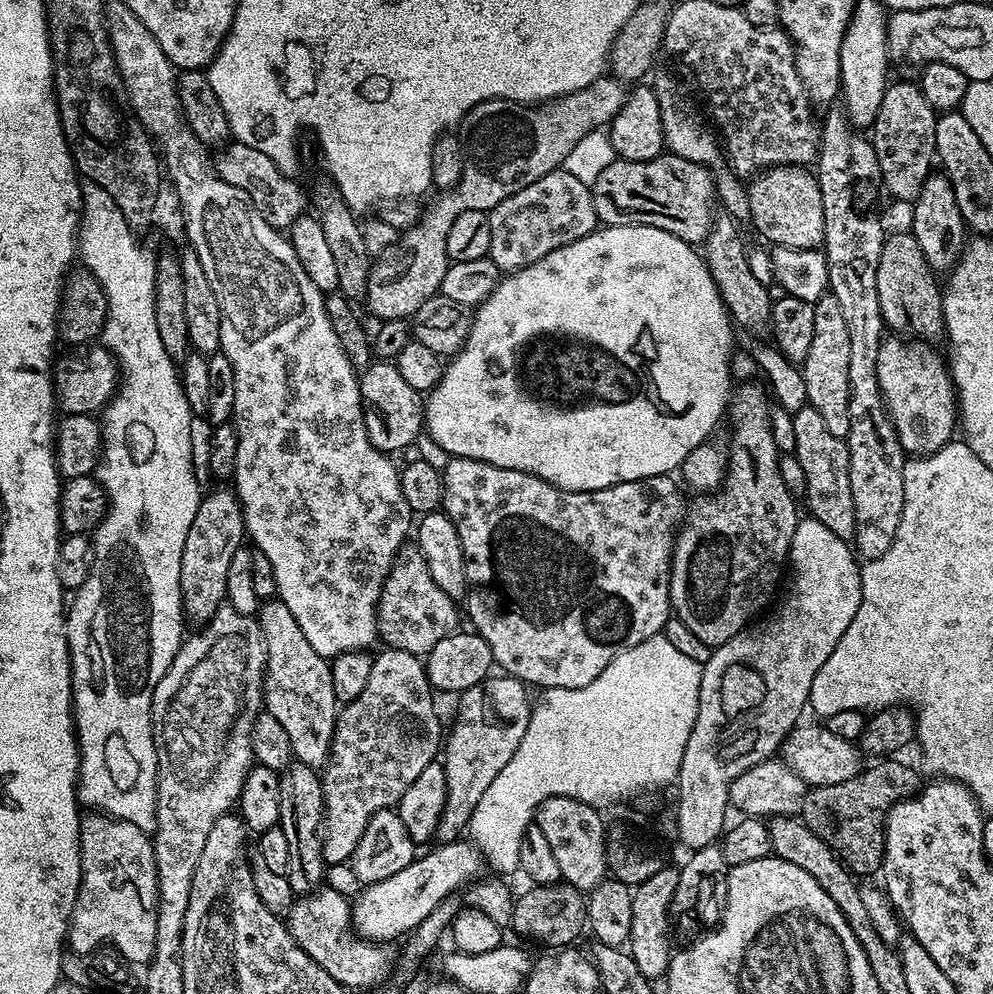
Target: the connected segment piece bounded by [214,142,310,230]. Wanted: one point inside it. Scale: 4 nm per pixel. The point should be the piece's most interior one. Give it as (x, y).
(271, 190)

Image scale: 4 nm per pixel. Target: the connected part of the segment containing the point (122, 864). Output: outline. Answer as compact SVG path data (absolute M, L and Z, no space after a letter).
M99 810L93 813L93 816L85 815L80 822L80 889L68 925L67 947L74 952L94 952L111 946L129 965L147 965L154 954L154 934L158 930L158 878L153 841L149 833L134 826L134 822L120 820Z

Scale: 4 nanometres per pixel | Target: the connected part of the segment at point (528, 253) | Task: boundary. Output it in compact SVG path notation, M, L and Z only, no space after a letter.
M563 170L546 174L546 178L538 178L538 182L534 182L530 186L518 190L518 194L510 194L510 198L498 202L498 206L494 206L491 212L487 213L486 223L490 232L488 256L504 274L517 272L519 268L533 264L538 257L550 254L578 238L589 236L598 228L591 187L578 182L578 178L574 178L574 174Z

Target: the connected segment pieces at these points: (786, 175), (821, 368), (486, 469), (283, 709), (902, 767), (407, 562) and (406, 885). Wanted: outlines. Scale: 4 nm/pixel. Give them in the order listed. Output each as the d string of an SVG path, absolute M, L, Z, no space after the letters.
M780 165L763 171L760 176L764 180L764 188L756 188L753 182L748 186L748 216L759 234L774 246L790 246L791 249L821 247L825 214L820 184L815 175L801 165Z
M826 294L815 306L814 342L810 342L810 354L806 354L802 365L807 403L822 414L822 422L826 422L830 434L844 438L850 430L850 330L836 296Z
M453 456L447 461L448 465L443 465L442 475L444 477L444 502L442 510L450 518L450 522L454 522L454 530L458 530L458 538L462 538L462 550L464 551L464 561L466 562L466 578L470 585L471 599L476 599L480 604L472 604L468 608L468 616L472 619L471 627L479 632L482 638L486 638L486 642L492 651L492 659L497 665L500 664L507 675L514 679L522 680L533 689L541 690L545 688L581 688L582 686L590 686L590 682L594 682L594 678L598 678L598 674L602 670L606 670L606 666L610 666L610 662L614 662L614 658L618 658L618 654L629 652L634 646L638 646L638 642L646 642L646 638L661 635L664 623L667 622L672 606L670 598L670 586L668 585L668 575L672 569L672 546L674 543L674 533L677 531L678 525L682 520L682 504L680 508L680 492L676 489L676 484L672 481L671 475L655 476L654 478L642 478L634 482L622 482L615 484L609 488L602 490L594 490L593 492L571 492L565 488L555 488L550 482L546 482L542 478L538 478L534 474L526 474L522 470L506 470L502 466L494 466L490 462L482 462L474 458L462 458L461 456Z
M279 600L265 601L258 613L267 648L264 706L290 738L293 757L304 765L323 769L331 752L338 703L331 678L331 665L306 640L298 622Z
M884 758L873 768L865 767L856 777L834 785L813 786L806 793L800 811L804 824L833 849L848 851L853 869L872 872L882 860L884 825L890 811L899 800L908 800L922 787L922 779L899 758Z
M405 546L400 549L395 560L392 561L392 569L388 571L388 577L384 579L384 585L380 591L380 601L376 603L376 630L381 641L390 648L406 650L410 654L424 658L427 657L438 642L442 642L450 633L457 631L456 624L457 601L452 600L446 590L438 590L434 578L430 578L430 570L424 561L424 555L415 546Z
M459 838L452 843L441 843L398 874L367 885L352 904L352 928L356 935L373 942L392 942L388 940L407 937L435 907L452 896L451 892L458 891L463 884L471 885L481 875L482 857L475 844L463 842Z

